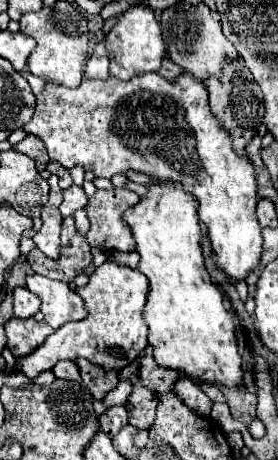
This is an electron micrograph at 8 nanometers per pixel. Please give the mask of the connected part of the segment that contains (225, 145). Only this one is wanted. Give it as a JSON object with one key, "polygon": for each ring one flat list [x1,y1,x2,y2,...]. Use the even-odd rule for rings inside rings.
{"polygon":[[159,73,137,75,135,79,121,81,109,79,83,79,75,89,49,83,37,97,35,115,25,131,43,139,49,159,61,163,65,169,83,165,91,169,95,177,111,179,115,173,127,169,145,173,153,179,169,179,181,183,199,201,199,219,207,225,215,267,225,273,233,283,245,281,251,271,259,267,261,259,261,225,255,215,257,183,253,163,239,157,231,147,231,137,223,131,209,109,209,97,205,85,193,75,183,75,175,83,165,81]]}

